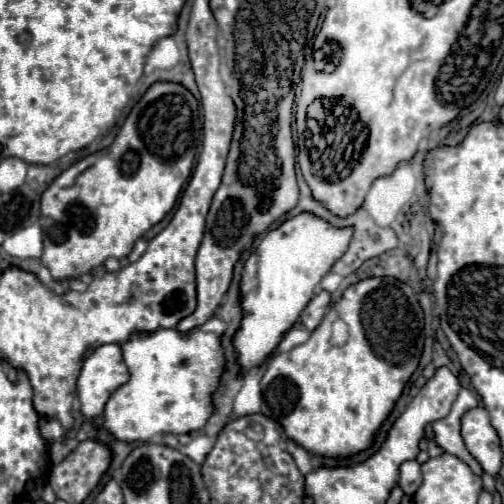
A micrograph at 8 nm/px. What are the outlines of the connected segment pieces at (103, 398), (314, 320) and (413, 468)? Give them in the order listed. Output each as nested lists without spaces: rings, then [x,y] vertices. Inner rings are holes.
[[[103,344],[83,362],[77,380],[77,398],[87,418],[97,418],[111,394],[129,380],[129,370],[119,344]]]
[[[325,290],[319,292],[317,296],[311,298],[311,302],[307,304],[307,308],[303,310],[301,322],[303,322],[309,330],[315,330],[315,328],[321,324],[321,320],[323,320],[323,316],[325,316],[325,310],[327,310],[329,304],[331,304],[331,294],[325,292]]]
[[[409,460],[409,462],[401,464],[399,486],[403,492],[407,492],[407,494],[417,492],[421,482],[423,482],[423,474],[421,474],[421,464],[417,460]]]

